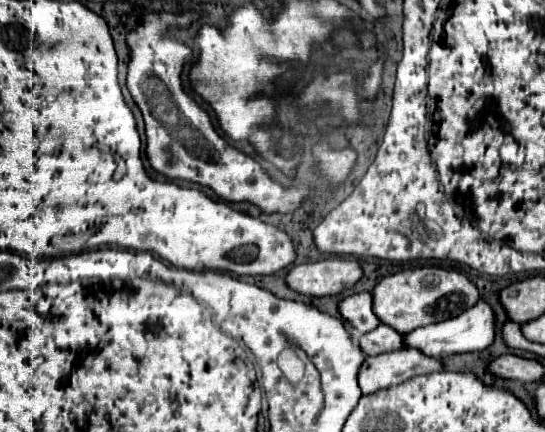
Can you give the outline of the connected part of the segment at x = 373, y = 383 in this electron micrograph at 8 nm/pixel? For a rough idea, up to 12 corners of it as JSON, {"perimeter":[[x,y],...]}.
{"perimeter":[[408,347],[366,357],[362,393],[444,369],[442,359]]}

